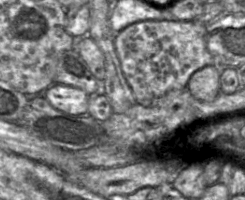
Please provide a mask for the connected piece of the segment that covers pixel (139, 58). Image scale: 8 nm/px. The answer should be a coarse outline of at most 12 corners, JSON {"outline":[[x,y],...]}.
{"outline":[[139,21],[115,49],[149,107],[216,65],[207,24]]}

